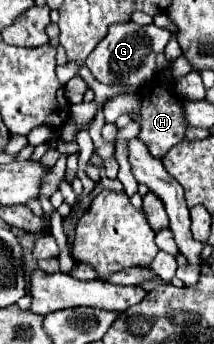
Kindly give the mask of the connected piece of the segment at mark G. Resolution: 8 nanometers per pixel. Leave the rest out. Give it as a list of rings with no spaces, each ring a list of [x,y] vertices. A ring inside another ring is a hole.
[[[133,22],[115,24],[115,28],[111,28],[111,32],[105,36],[105,40],[101,40],[97,48],[91,52],[91,56],[85,60],[85,66],[101,84],[131,84],[139,88],[147,80],[155,78],[157,74],[155,56],[165,50],[169,40],[171,32],[157,28],[155,24],[151,26],[139,26]]]

